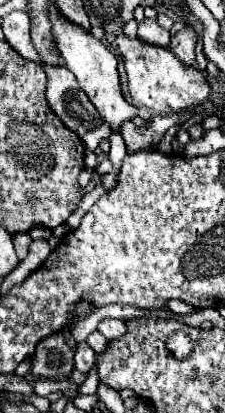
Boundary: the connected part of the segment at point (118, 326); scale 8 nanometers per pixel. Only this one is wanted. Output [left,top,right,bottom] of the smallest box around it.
[97,319,125,341]

